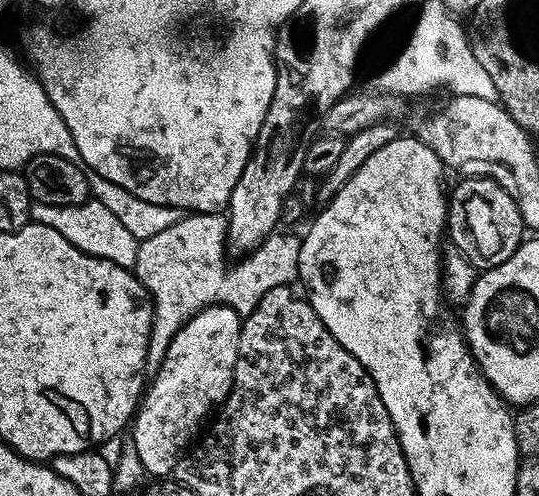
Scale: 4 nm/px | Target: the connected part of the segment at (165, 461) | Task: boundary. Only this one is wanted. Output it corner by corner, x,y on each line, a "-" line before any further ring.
210,305
188,319
181,331
173,335
173,343
169,343
161,367
150,378
129,426
129,437
136,444
138,458
147,475
155,479
170,478
179,458
196,440
199,424
207,416
210,418
213,410
222,406
231,394
242,330
237,311
224,305

